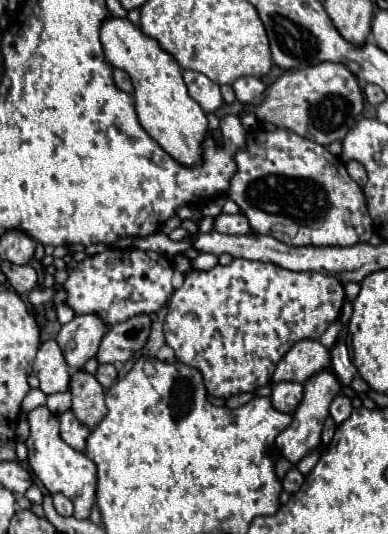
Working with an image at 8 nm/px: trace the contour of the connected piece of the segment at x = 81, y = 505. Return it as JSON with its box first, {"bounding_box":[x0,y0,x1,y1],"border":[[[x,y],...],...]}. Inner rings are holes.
{"bounding_box":[25,406,97,518],"border":[[[47,406],[35,408],[29,416],[29,428],[31,434],[25,442],[29,450],[29,466],[35,472],[35,476],[41,480],[41,484],[49,490],[49,494],[63,494],[67,496],[75,506],[75,518],[87,518],[89,510],[95,502],[95,486],[97,486],[97,468],[95,464],[81,452],[67,446],[59,434],[59,422],[57,414],[49,412]]]}

